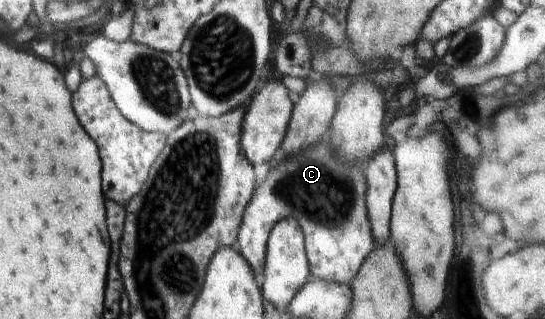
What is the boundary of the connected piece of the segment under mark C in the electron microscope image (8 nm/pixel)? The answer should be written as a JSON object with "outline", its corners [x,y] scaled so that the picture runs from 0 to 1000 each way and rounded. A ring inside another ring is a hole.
{"outline":[[[596,445],[578,451],[574,467],[558,464],[545,486],[525,489],[506,508],[492,536],[486,567],[466,599],[461,630],[448,661],[439,715],[433,777],[453,815],[472,881],[479,881],[488,815],[488,768],[501,708],[527,677],[538,677],[558,730],[558,771],[569,837],[571,875],[615,884],[640,897],[642,881],[655,862],[670,809],[686,784],[688,762],[679,721],[679,699],[670,636],[672,567],[668,542],[655,517],[626,517],[615,486],[607,480]]]}

